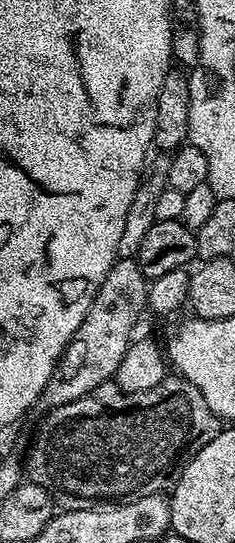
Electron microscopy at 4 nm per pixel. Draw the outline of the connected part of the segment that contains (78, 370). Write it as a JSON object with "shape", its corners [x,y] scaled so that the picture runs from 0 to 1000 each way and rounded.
{"shape":[[[511,473],[464,494],[396,560],[379,560],[379,575],[362,575],[362,589],[345,589],[345,604],[285,628],[251,669],[226,678],[226,692],[209,692],[209,707],[174,722],[162,746],[187,757],[238,755],[260,744],[311,744],[311,737],[345,737],[396,715],[477,702],[532,656],[540,639],[566,628],[557,613],[591,593],[609,571],[630,569],[626,530],[634,514],[600,501],[587,481],[570,473]]]}

